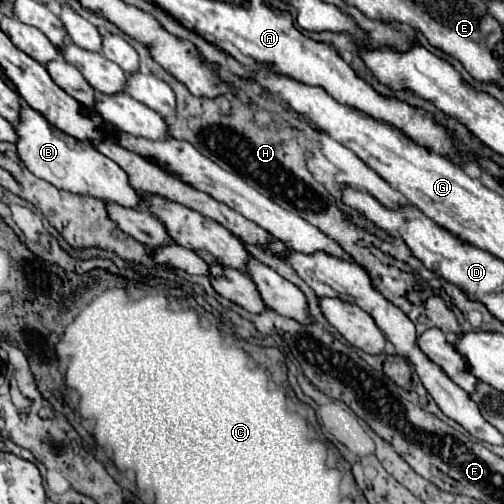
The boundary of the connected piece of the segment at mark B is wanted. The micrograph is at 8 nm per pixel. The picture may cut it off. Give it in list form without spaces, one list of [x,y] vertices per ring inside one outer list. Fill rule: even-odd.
[[[25,103],[21,105],[21,123],[15,125],[15,131],[19,135],[19,157],[25,163],[25,167],[39,179],[45,179],[63,191],[91,195],[105,203],[117,203],[129,209],[137,209],[143,205],[143,193],[131,187],[127,173],[113,159],[105,157],[89,143],[81,143],[65,135],[63,131],[57,131],[53,125],[47,123],[45,117],[37,115],[37,111],[25,107]]]

